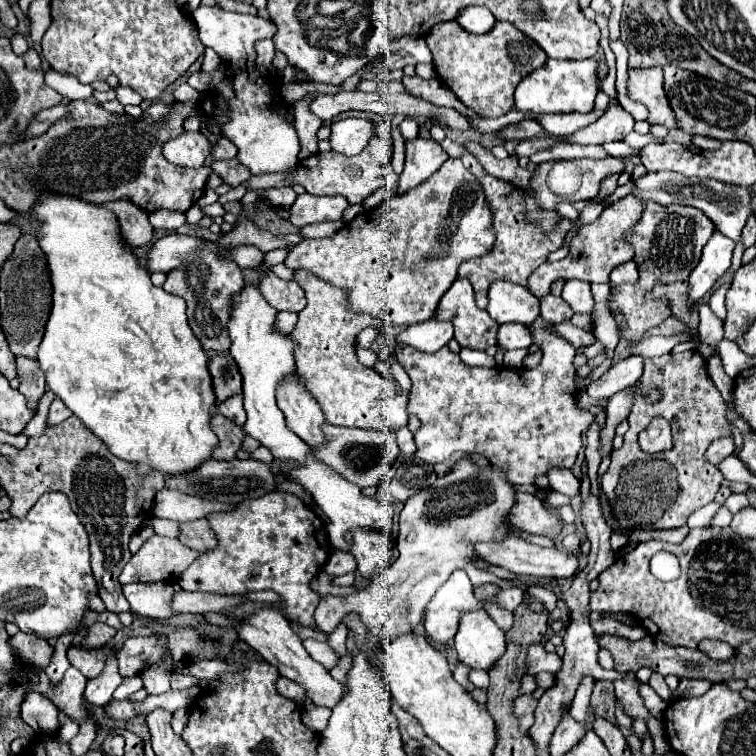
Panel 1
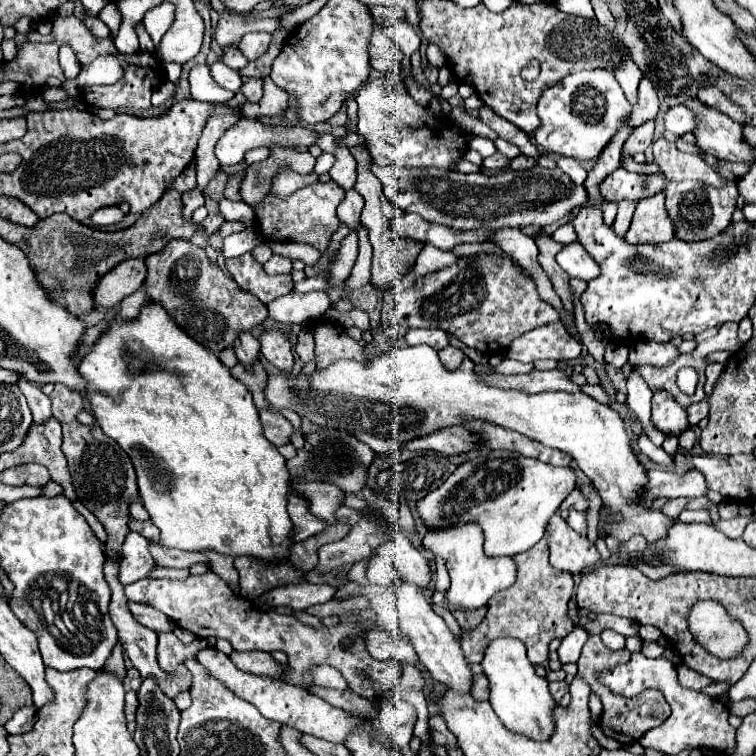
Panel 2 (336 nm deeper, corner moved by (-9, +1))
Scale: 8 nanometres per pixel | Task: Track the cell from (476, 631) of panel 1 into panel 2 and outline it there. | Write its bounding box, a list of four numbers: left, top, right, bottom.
[481,637,555,739]

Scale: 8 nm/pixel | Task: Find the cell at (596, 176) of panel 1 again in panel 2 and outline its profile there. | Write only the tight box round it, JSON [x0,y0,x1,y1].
[623,121,653,157]

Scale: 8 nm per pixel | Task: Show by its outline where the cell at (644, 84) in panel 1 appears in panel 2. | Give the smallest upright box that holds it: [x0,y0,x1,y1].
[683,97,751,161]

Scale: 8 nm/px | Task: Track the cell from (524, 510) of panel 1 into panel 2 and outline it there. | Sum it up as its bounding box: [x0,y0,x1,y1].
[545,513,599,575]

